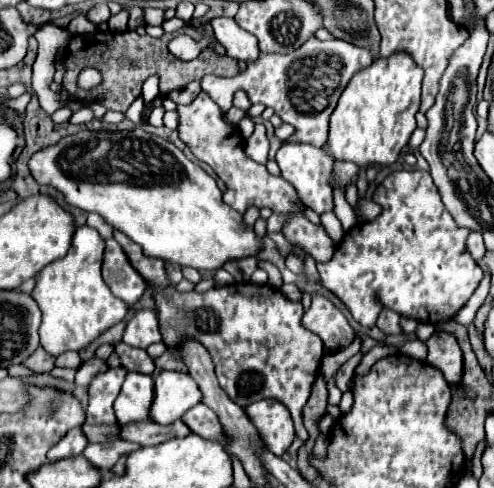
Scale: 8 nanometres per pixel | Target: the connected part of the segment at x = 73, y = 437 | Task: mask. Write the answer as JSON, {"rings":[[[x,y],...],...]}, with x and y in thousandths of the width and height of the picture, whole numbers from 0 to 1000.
{"rings":[[[150,873],[146,881],[138,881],[138,889],[97,922],[97,943],[121,943],[121,939],[142,939],[142,934],[158,934],[166,930],[166,922],[174,918],[178,902],[174,889],[166,885],[166,873]]]}

